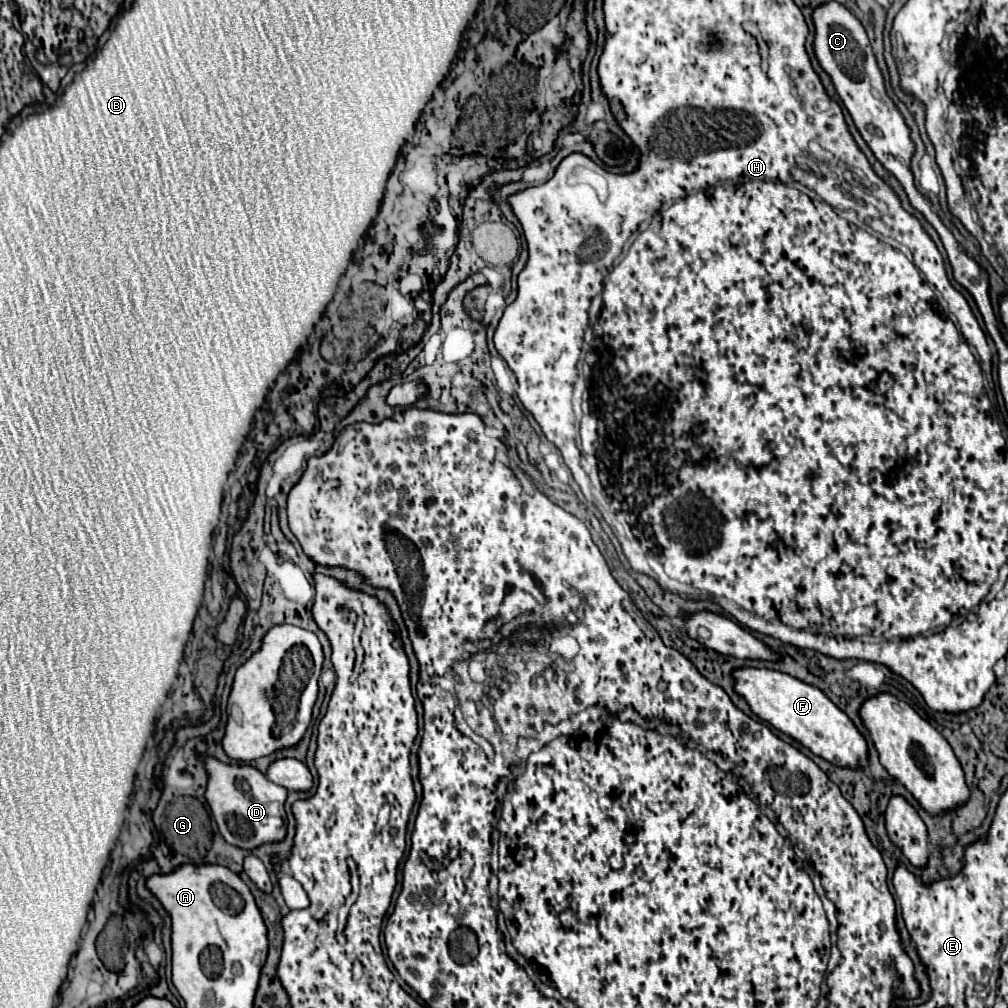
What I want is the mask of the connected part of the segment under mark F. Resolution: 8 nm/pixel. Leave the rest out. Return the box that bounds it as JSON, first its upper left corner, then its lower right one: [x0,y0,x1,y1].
[731,667,867,767]

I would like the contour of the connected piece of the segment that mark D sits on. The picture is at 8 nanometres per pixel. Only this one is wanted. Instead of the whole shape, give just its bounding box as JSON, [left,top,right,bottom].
[201,755,285,851]

